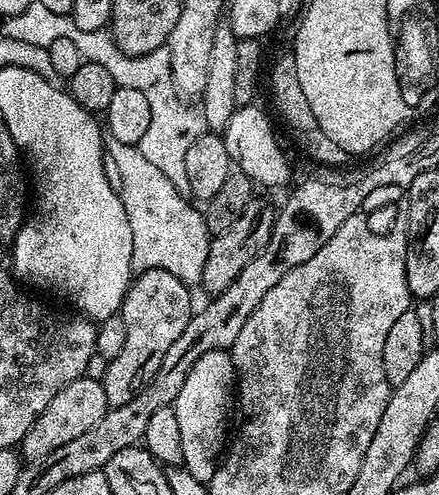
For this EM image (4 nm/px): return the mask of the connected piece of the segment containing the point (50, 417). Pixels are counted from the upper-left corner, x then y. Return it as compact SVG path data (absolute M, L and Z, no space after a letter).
M87 375L68 383L68 387L64 387L64 391L59 391L49 401L48 407L44 407L44 411L40 411L36 423L32 423L32 427L28 427L20 446L21 456L27 462L44 459L44 455L56 451L56 447L69 443L70 440L84 435L84 431L96 427L96 423L100 423L100 419L104 419L107 408L104 387L97 376Z

